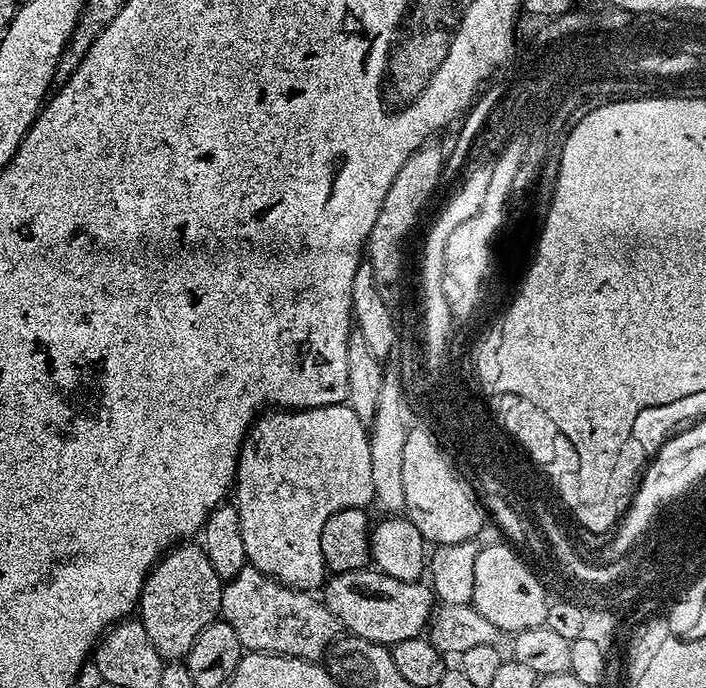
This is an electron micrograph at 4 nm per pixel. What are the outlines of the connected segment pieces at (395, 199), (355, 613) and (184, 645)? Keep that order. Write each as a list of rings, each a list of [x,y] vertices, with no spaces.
[[[425,146],[415,152],[398,170],[398,178],[386,190],[386,198],[382,202],[382,210],[378,210],[378,218],[368,235],[366,245],[366,262],[372,267],[374,282],[378,286],[378,294],[382,294],[382,302],[393,310],[399,309],[400,299],[404,296],[404,284],[400,275],[404,272],[404,239],[412,232],[420,211],[428,204],[428,199],[442,183],[445,167],[445,153],[440,153],[433,146]]]
[[[387,571],[337,572],[322,589],[324,605],[353,636],[389,646],[421,635],[434,615],[434,593],[427,583],[399,580]]]
[[[177,543],[156,561],[140,591],[138,619],[161,660],[180,662],[187,657],[198,634],[220,616],[223,589],[224,584],[214,574],[214,566],[210,566],[199,543]]]

